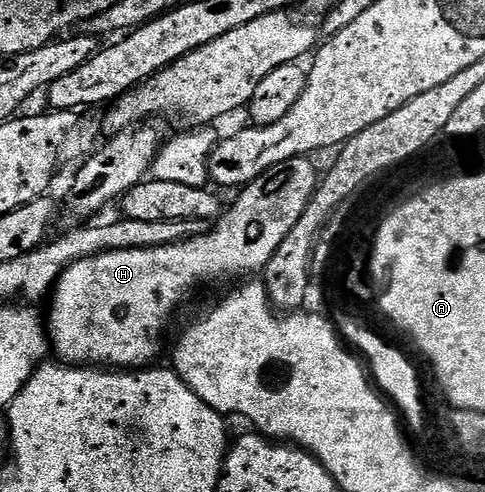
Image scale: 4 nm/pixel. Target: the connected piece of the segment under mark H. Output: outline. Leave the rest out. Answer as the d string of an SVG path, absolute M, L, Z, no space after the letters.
M309 156L292 158L273 169L263 172L254 182L240 191L233 207L226 209L215 225L205 234L166 246L133 247L126 250L107 250L90 258L80 259L62 271L51 290L53 303L47 314L47 338L51 350L62 363L90 368L145 368L157 358L161 350L161 333L173 318L173 313L192 296L193 290L208 282L221 282L224 278L249 276L252 270L264 271L275 256L275 248L283 244L283 236L295 228L299 216L317 190L319 170L313 167Z

